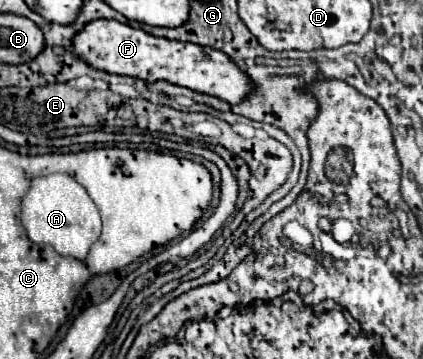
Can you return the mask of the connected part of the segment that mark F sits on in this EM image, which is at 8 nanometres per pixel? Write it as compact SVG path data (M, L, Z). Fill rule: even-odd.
M99 18L99 20L87 22L73 36L71 48L79 60L87 62L95 70L141 78L147 84L157 80L167 80L171 84L185 86L195 92L221 98L229 104L237 104L251 90L249 78L223 52L213 48L203 48L199 44L185 44L185 42L173 42L167 38L155 38L143 32L141 28L131 28L129 24L121 24L117 20Z

